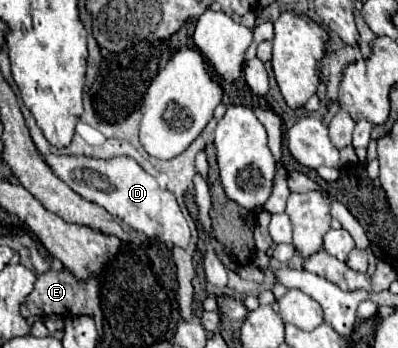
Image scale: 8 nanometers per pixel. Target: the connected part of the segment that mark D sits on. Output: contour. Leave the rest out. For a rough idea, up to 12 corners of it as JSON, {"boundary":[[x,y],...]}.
{"boundary":[[42,156],[82,198],[186,248],[170,190],[130,156]]}

